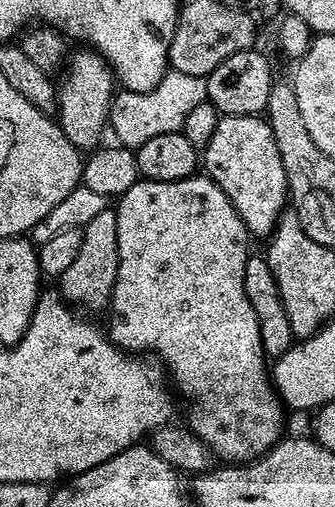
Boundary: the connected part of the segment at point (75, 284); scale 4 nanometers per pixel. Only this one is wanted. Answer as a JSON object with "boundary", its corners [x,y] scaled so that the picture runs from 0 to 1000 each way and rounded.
{"boundary":[[[319,412],[245,450],[239,501],[215,513],[215,523],[167,552],[170,572],[200,598],[233,609],[313,615],[328,602],[334,570],[352,544],[352,485],[346,483],[346,414]]]}

